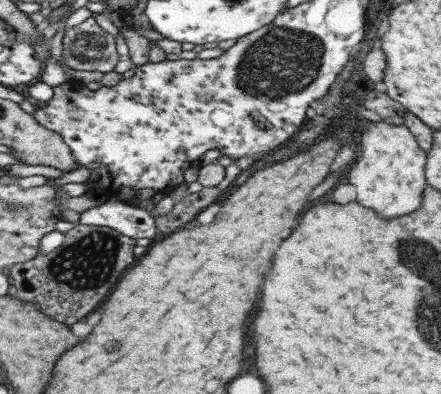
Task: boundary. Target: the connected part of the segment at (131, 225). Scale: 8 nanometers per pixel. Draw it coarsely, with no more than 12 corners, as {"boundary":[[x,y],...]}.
{"boundary":[[115,199],[79,213],[135,239],[159,235],[145,208]]}

